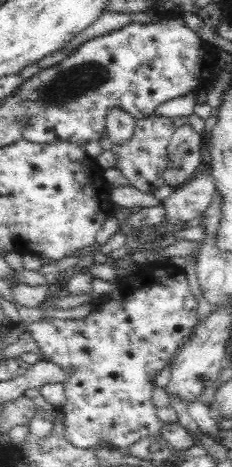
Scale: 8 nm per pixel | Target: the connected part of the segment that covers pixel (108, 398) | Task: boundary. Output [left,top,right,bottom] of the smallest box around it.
[28,254,198,449]

